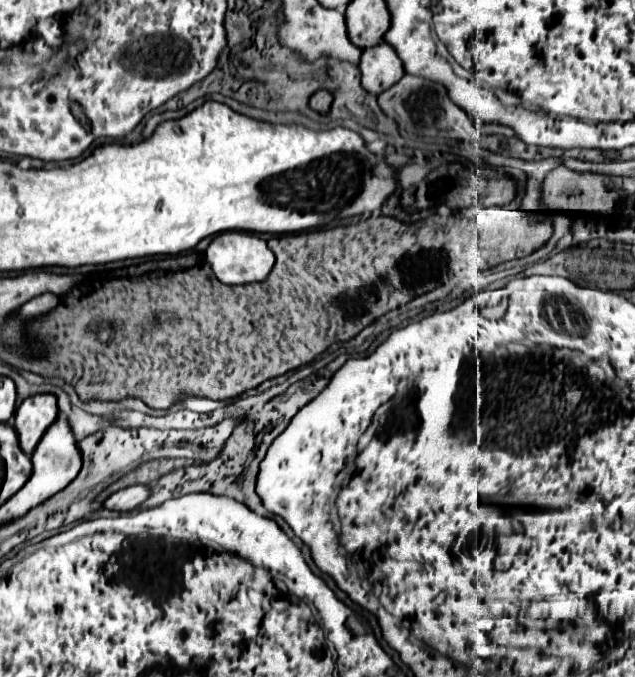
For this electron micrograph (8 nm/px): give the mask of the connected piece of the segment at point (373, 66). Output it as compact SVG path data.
M385 42L375 48L363 50L359 70L361 70L361 86L375 96L391 88L405 74L399 56Z

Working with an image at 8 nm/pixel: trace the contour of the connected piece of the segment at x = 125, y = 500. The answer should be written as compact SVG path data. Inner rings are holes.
M129 486L105 498L103 508L117 510L117 512L129 512L137 508L147 496L149 496L149 486Z

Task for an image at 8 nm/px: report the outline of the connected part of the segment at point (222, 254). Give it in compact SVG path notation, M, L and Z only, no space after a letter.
M223 232L213 238L213 242L205 250L205 258L211 264L215 276L223 284L251 284L251 282L261 282L269 276L273 264L275 264L275 254L269 250L267 242L255 234L247 232Z

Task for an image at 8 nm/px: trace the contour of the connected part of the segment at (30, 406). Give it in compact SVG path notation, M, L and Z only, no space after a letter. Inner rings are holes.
M37 394L19 406L15 412L15 430L19 434L21 450L31 456L45 430L57 420L59 408L53 394Z

